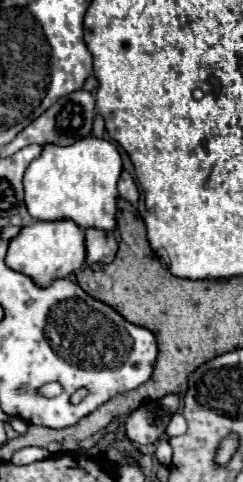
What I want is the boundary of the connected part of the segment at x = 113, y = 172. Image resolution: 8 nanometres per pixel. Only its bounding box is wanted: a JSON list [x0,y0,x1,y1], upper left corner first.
[23,134,121,228]

